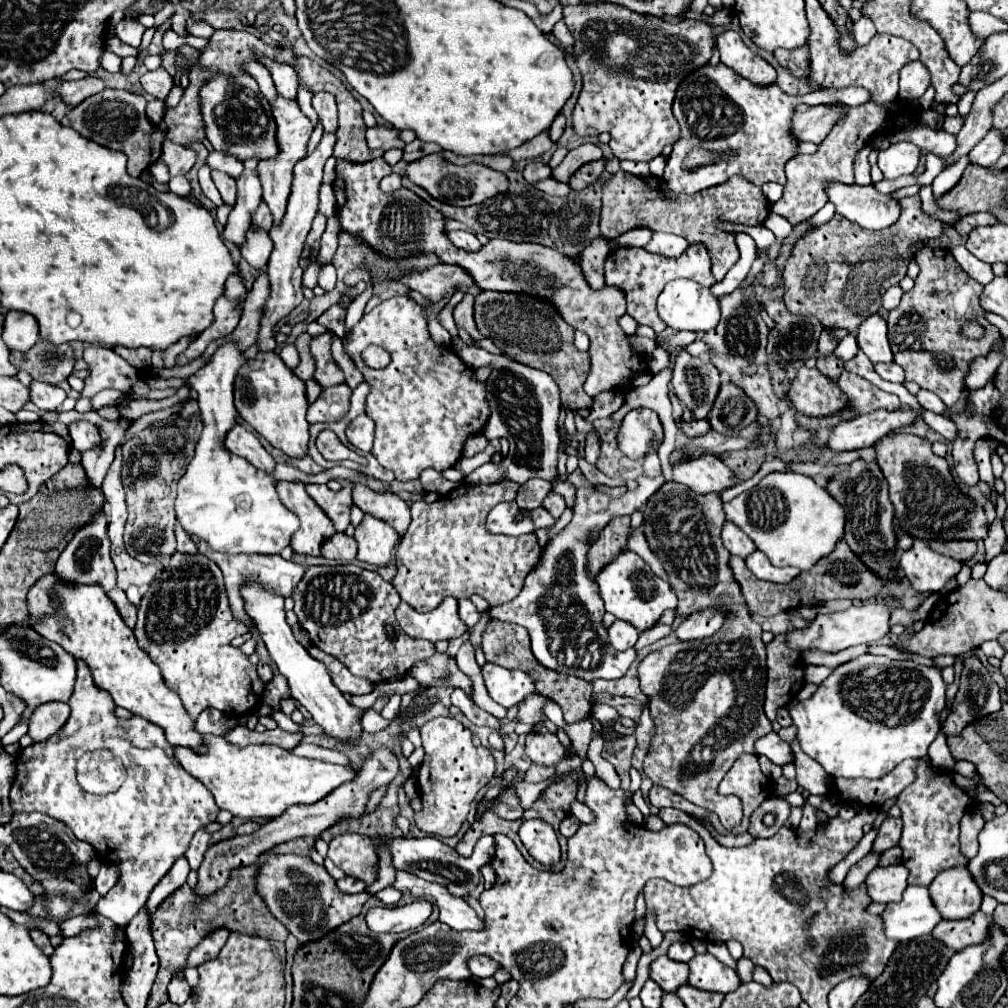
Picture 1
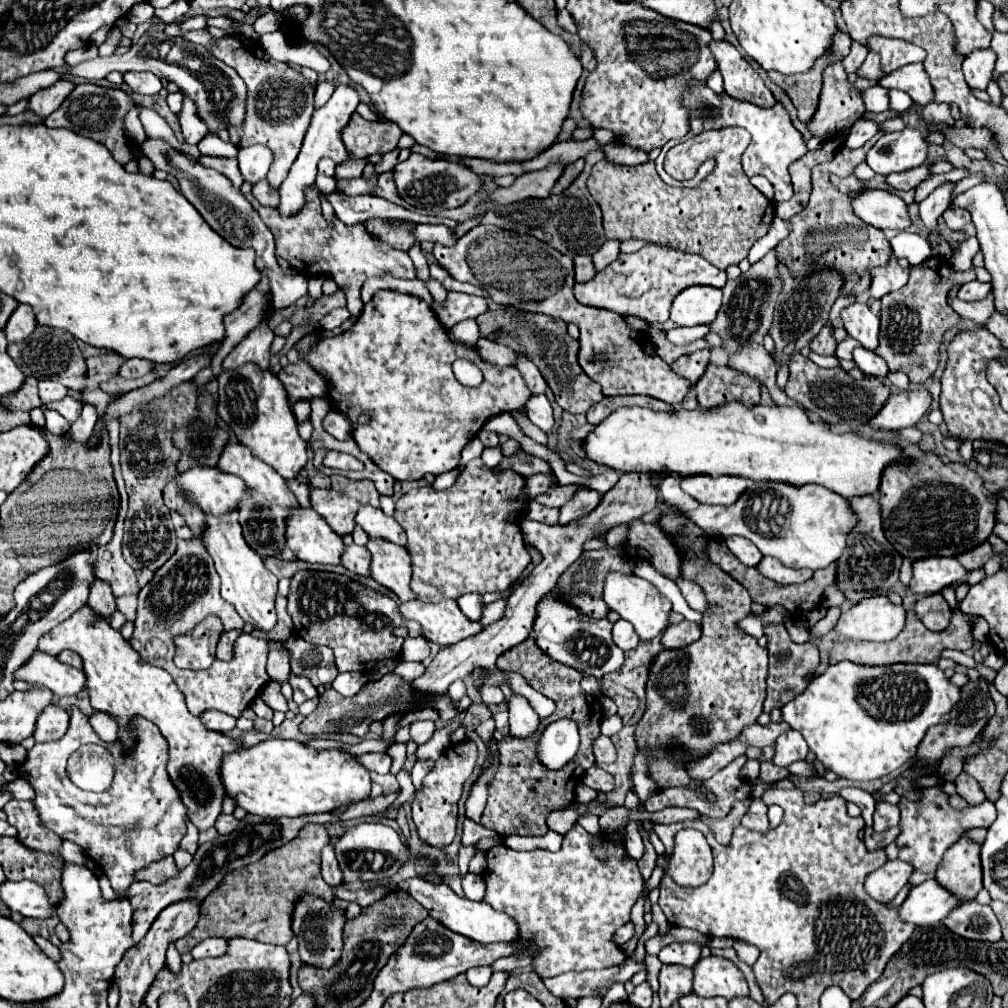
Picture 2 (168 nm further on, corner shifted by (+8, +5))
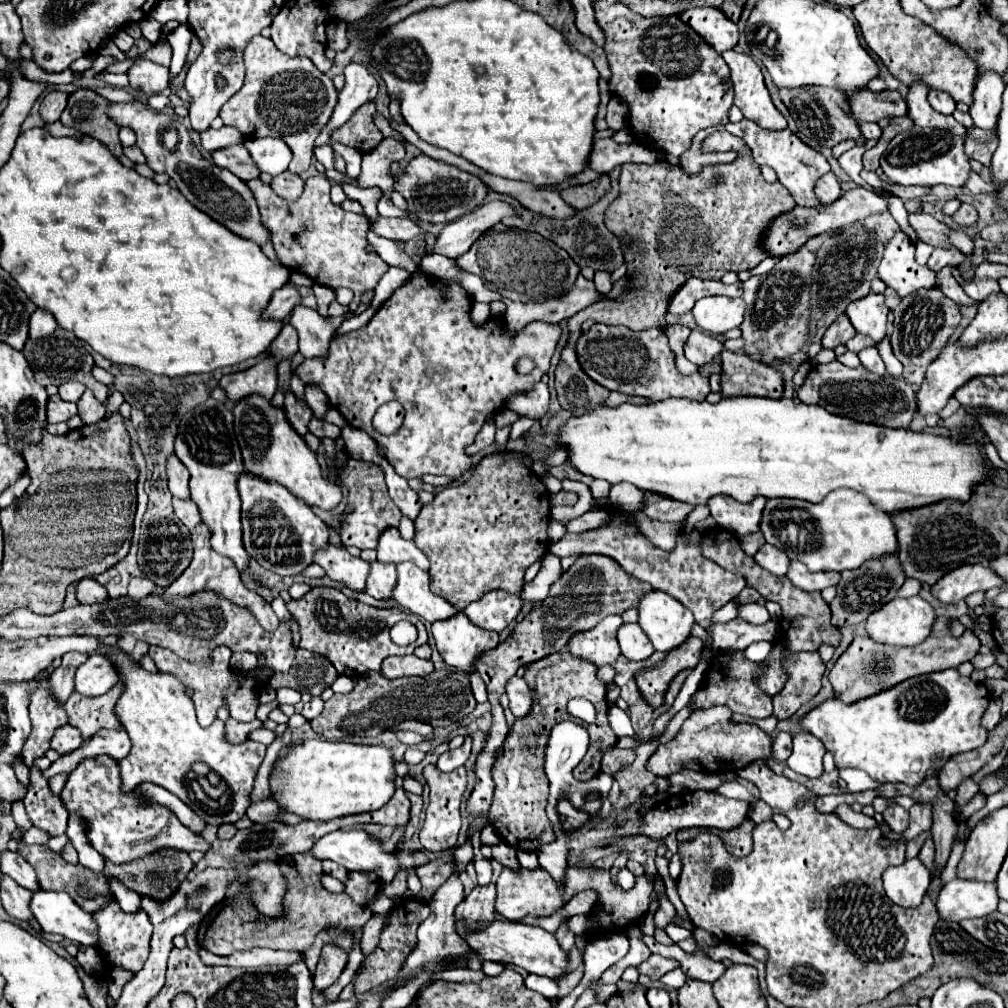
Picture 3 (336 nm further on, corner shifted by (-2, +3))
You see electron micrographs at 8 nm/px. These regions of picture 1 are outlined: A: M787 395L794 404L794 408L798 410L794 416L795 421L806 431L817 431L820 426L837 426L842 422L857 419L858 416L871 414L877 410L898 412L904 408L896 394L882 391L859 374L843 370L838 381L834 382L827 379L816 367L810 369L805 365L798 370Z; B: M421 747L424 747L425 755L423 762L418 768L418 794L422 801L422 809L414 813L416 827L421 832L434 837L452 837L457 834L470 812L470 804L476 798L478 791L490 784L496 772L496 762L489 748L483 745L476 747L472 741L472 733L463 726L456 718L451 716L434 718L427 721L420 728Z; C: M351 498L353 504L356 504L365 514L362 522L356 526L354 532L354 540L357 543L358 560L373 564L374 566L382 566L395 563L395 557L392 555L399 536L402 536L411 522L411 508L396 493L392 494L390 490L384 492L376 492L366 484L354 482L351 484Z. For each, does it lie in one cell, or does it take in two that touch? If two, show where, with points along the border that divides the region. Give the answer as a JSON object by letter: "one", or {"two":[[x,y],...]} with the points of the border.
{"A":{"two":[[837,382],[844,400],[841,408],[827,415],[819,416],[798,413]]},"B":"one","C":{"two":[[365,513],[371,513],[384,519],[400,535]]}}

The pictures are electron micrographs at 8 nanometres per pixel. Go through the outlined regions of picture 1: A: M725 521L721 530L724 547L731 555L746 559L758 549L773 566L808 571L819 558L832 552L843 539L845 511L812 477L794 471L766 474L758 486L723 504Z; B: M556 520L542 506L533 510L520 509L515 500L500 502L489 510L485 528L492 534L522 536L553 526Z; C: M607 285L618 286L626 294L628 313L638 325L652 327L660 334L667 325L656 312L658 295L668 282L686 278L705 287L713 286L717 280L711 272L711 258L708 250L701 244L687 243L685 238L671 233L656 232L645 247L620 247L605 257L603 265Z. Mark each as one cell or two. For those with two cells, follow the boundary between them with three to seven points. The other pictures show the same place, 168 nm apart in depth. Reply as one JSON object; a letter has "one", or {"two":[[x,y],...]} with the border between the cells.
{"A":{"two":[[725,520],[728,519],[739,527],[757,548]]},"B":{"two":[[520,509],[514,518],[518,520],[522,516],[527,516],[535,530]]},"C":{"two":[[689,245],[676,256],[666,256],[644,248]]}}

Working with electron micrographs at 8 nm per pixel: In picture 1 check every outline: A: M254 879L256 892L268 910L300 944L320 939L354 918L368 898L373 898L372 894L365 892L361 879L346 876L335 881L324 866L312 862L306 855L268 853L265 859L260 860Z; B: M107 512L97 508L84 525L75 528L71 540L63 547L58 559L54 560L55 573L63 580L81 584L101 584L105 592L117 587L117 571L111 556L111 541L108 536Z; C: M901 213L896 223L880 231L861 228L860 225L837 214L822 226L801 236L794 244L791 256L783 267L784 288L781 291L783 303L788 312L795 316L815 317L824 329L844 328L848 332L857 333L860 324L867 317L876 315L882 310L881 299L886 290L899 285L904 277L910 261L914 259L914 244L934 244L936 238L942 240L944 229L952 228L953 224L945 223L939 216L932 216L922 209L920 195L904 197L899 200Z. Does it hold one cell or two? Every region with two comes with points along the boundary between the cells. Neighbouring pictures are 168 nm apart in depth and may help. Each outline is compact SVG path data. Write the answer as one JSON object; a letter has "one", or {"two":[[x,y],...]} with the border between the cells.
{"A":{"two":[[336,881],[335,886],[344,893],[364,891]]},"B":"one","C":"one"}

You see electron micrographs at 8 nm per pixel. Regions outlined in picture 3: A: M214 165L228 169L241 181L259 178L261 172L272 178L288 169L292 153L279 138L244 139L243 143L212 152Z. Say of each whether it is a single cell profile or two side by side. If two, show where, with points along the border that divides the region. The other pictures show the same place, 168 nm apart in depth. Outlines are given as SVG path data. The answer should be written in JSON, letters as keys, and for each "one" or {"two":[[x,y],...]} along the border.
{"A":{"two":[[243,143],[255,165],[261,171]]}}

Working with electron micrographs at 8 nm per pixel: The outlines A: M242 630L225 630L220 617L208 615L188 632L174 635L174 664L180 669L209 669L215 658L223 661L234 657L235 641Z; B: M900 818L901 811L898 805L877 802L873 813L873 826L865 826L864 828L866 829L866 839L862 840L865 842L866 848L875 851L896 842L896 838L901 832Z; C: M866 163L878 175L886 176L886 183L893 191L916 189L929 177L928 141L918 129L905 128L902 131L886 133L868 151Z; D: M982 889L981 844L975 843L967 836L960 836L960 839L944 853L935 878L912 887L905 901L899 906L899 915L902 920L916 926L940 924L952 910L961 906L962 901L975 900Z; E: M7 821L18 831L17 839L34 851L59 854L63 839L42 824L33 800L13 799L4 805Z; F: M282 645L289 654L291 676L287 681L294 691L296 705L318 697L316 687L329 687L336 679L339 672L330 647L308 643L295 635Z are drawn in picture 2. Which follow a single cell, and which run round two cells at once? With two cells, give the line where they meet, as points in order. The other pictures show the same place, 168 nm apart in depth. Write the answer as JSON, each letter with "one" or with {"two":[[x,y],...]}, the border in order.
{"A":{"two":[[224,629],[216,644],[215,657]]},"B":{"two":[[873,826],[876,831],[883,831],[894,825],[898,826]]},"C":{"two":[[929,161],[913,169],[894,172],[886,176]]},"D":{"two":[[935,877],[948,889],[962,900]]},"E":"one","F":{"two":[[291,675],[305,676],[315,687]]}}

